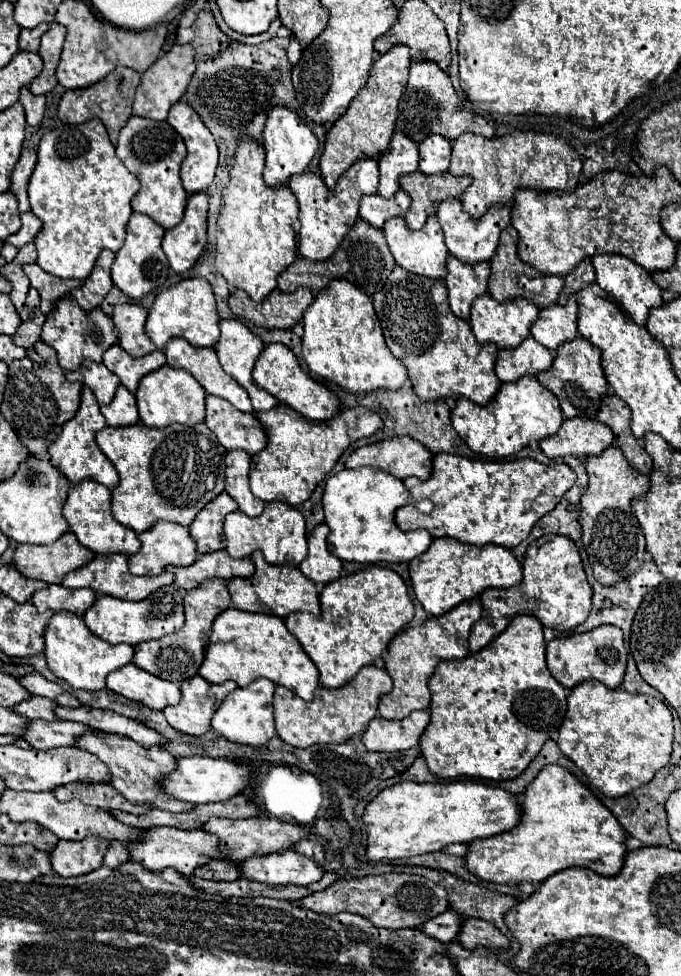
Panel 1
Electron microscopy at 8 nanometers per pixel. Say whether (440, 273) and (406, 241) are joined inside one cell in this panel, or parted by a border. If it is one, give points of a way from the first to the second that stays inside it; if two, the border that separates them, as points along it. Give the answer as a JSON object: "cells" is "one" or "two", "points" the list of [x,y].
{"cells":"one","points":[[427,251]]}

